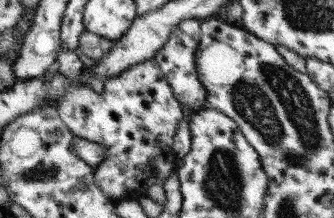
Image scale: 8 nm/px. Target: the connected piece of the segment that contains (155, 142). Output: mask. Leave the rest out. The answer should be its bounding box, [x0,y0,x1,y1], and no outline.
[56,59,182,201]

